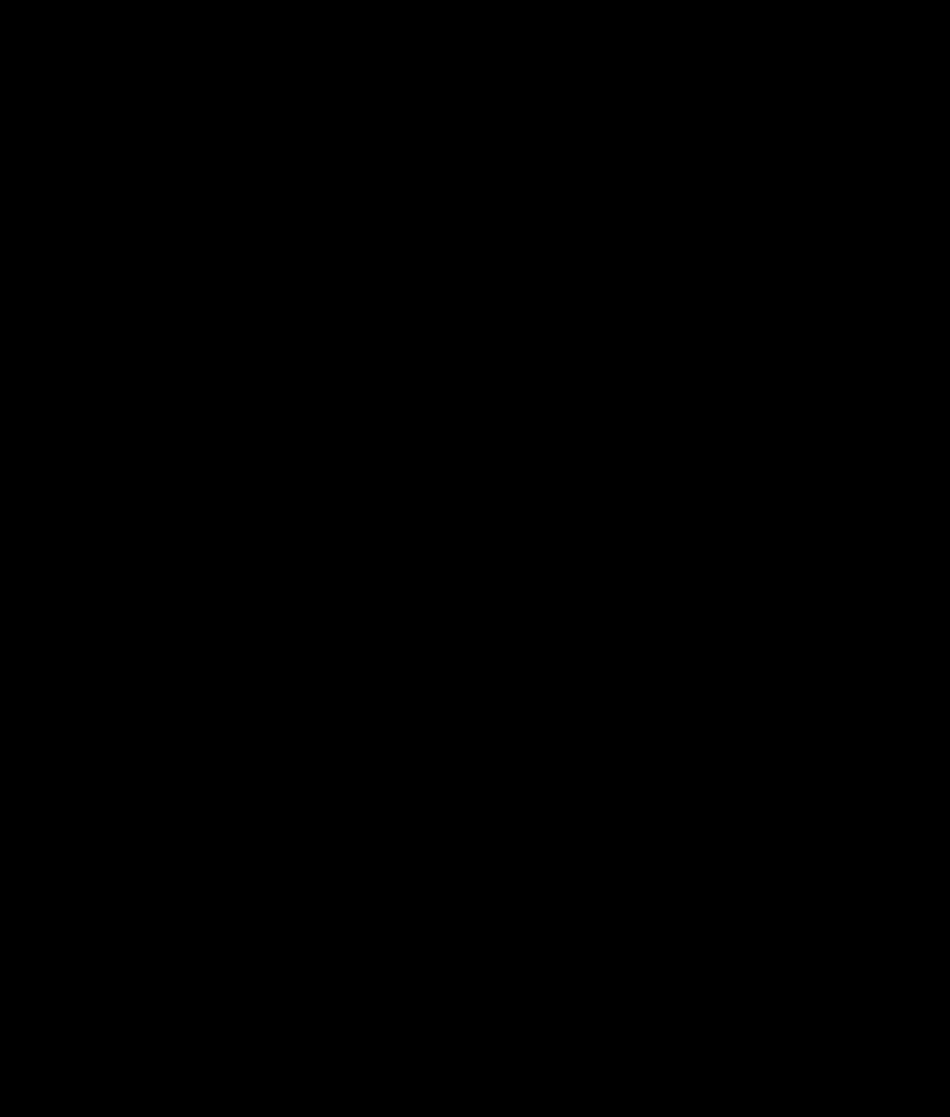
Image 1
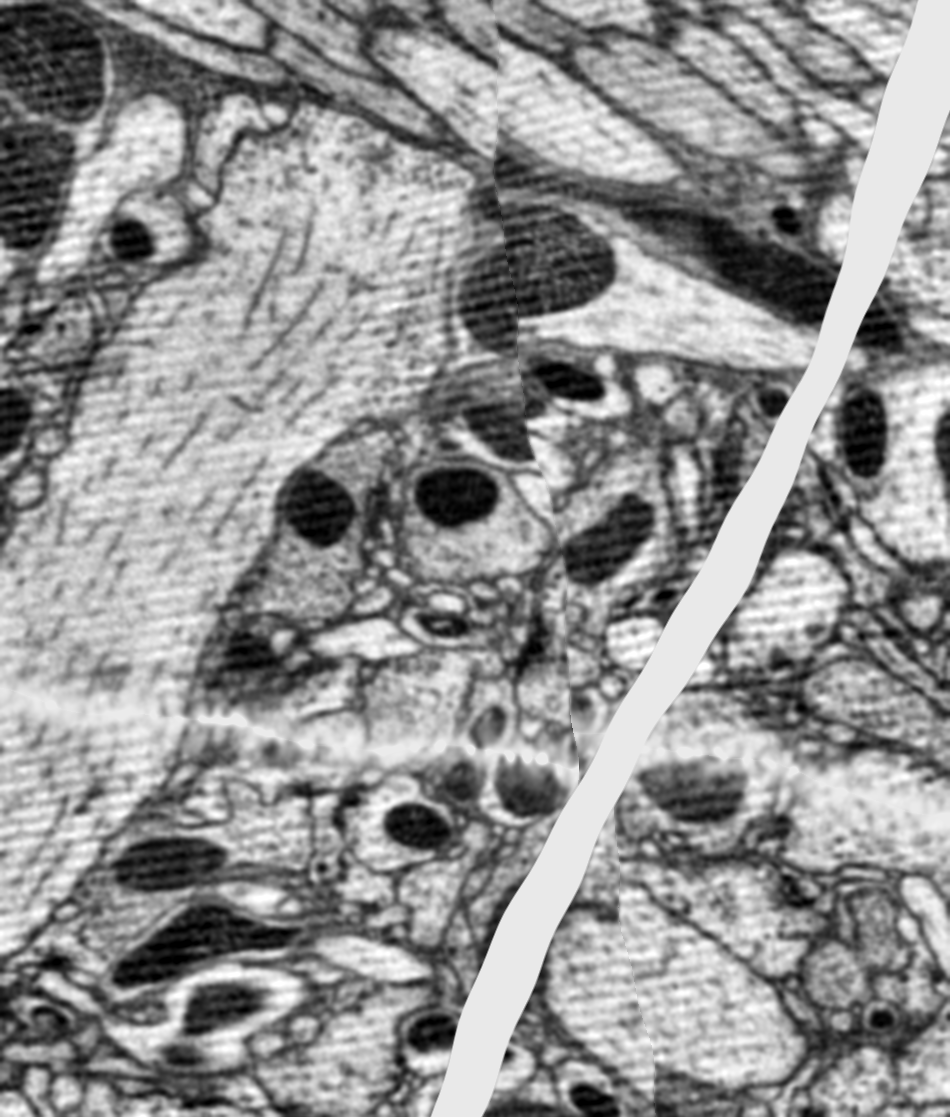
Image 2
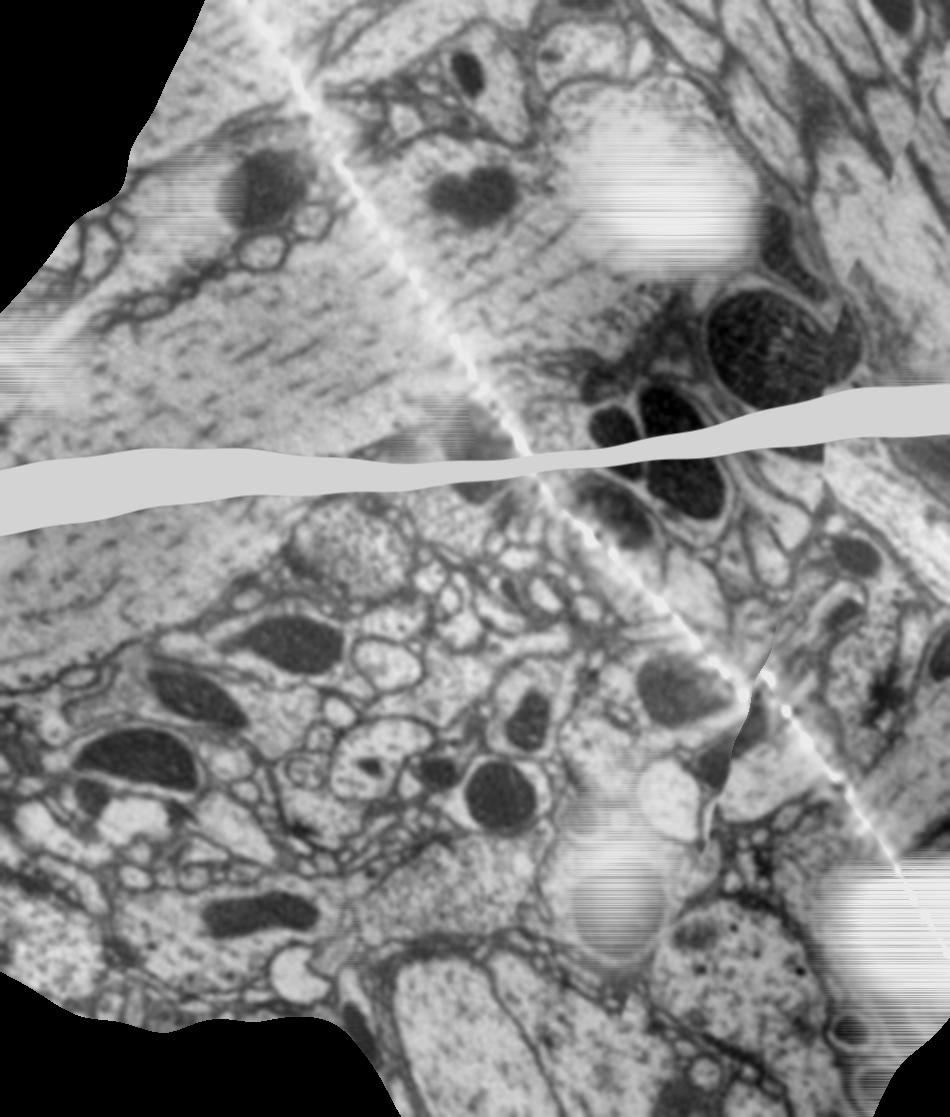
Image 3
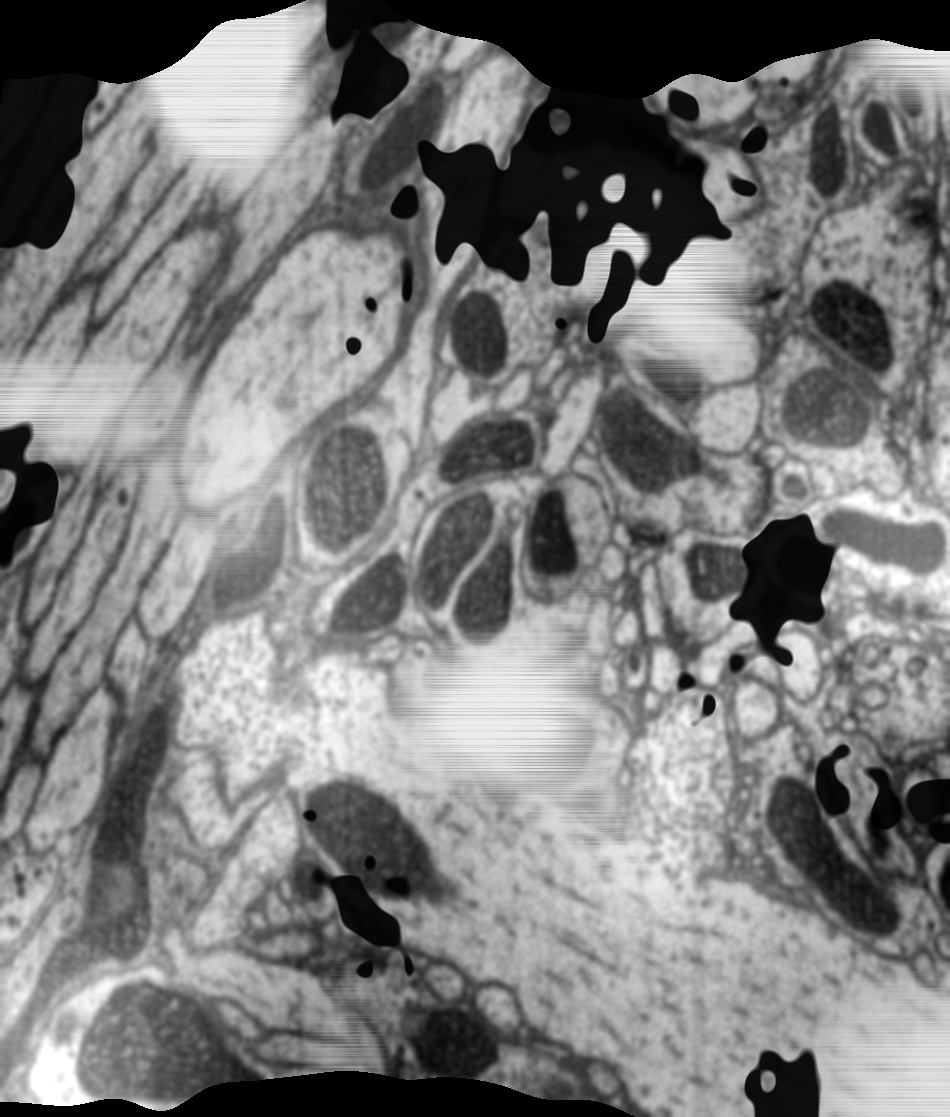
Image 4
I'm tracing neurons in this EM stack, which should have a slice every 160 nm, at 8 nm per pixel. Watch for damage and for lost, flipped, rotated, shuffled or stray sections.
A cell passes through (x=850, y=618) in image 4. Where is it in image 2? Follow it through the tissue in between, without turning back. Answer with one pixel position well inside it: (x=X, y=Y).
(x=526, y=784)

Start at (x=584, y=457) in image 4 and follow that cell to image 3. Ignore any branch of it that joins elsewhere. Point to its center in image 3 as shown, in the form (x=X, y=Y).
(x=653, y=631)

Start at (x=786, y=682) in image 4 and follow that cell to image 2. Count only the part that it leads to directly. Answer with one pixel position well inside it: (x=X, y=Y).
(x=394, y=827)

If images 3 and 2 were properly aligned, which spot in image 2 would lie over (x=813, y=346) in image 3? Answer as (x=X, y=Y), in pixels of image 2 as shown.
(x=555, y=235)

